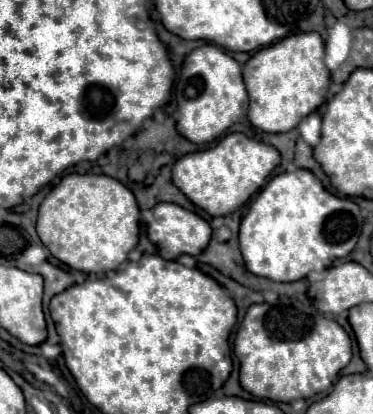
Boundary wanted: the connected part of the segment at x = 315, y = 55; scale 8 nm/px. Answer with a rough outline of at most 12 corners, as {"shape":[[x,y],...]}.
{"shape":[[296,33],[244,65],[248,119],[284,133],[330,87],[324,41]]}

